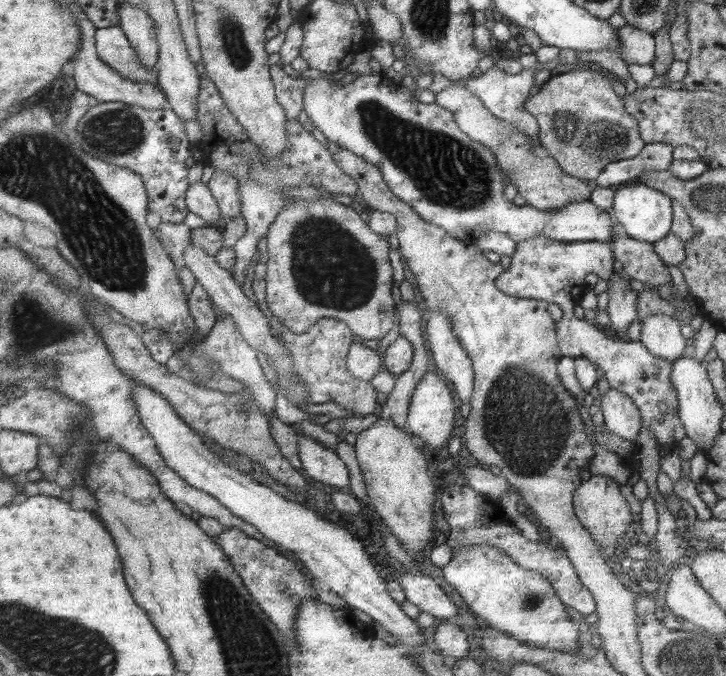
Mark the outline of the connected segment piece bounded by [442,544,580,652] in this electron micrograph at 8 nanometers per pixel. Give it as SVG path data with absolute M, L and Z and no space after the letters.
M473 545L471 547L455 547L455 549L451 550L451 560L448 564L442 567L443 578L445 578L446 582L451 585L451 588L461 596L464 600L465 604L471 610L475 617L479 617L483 619L484 625L491 628L491 630L495 630L497 632L505 632L509 637L512 637L515 640L521 641L527 645L531 645L533 648L545 648L551 650L557 650L559 652L577 652L578 648L580 648L580 644L578 643L577 636L579 636L578 626L577 624L571 622L568 618L566 607L564 603L560 600L555 593L555 590L552 588L552 585L548 583L547 580L544 579L538 572L532 574L529 570L525 570L521 568L518 564L513 563L505 553L501 551L497 551L497 549L487 545Z

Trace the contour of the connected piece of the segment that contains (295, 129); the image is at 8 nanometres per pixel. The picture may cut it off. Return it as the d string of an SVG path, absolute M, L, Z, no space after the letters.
M207 78L200 79L198 91L197 122L201 125L201 146L209 148L214 154L209 154L204 162L214 163L215 171L227 171L231 173L239 183L240 215L244 218L247 227L245 234L232 246L236 253L236 262L230 268L233 281L237 285L243 285L245 280L245 268L247 264L255 262L257 257L257 241L265 236L268 226L276 218L276 214L283 205L289 202L281 198L281 187L285 186L313 186L319 192L327 191L335 194L343 200L355 201L359 188L357 182L345 174L339 165L332 159L325 146L321 146L314 138L304 130L297 120L286 120L287 151L282 155L282 164L274 168L265 168L257 147L249 141L248 134L241 128L236 117L229 112L227 105L219 94L219 90Z

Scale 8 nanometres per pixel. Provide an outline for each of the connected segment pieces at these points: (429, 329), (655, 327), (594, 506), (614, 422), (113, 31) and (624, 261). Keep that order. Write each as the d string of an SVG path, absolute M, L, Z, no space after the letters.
M428 312L425 340L438 375L451 384L463 404L469 403L474 391L472 361L442 312Z
M662 314L645 316L640 322L639 342L644 344L652 356L674 361L688 351L685 339L679 333L679 326L673 317Z
M592 476L583 484L579 484L572 493L572 508L575 510L575 516L579 518L579 522L584 529L592 536L592 540L596 541L599 550L603 550L604 557L608 558L613 554L619 544L619 540L623 538L629 522L631 522L631 512L629 506L625 502L625 498L619 494L619 486L605 476Z
M610 388L599 400L603 424L608 432L635 444L639 432L639 409L625 393Z
M118 26L99 28L94 32L93 44L99 60L131 82L146 82L158 86L156 72L145 70L139 64L137 53L131 48Z
M615 223L611 244L612 256L621 262L621 272L629 280L637 280L651 287L671 283L666 265L648 242L629 238L623 227Z

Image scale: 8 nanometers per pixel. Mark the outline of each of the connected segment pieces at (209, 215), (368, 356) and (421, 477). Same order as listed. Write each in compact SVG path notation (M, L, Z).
M201 182L189 184L188 192L184 196L189 212L202 218L206 225L218 225L220 212L215 199L211 196L209 187Z
M353 343L349 345L346 355L346 369L354 376L366 381L371 381L379 372L383 360L381 355L371 348Z
M377 419L367 429L356 434L355 458L365 484L369 504L383 524L391 529L401 548L414 555L424 547L433 546L431 538L431 502L433 484L425 470L423 454L411 444L411 438L401 432L392 420Z

